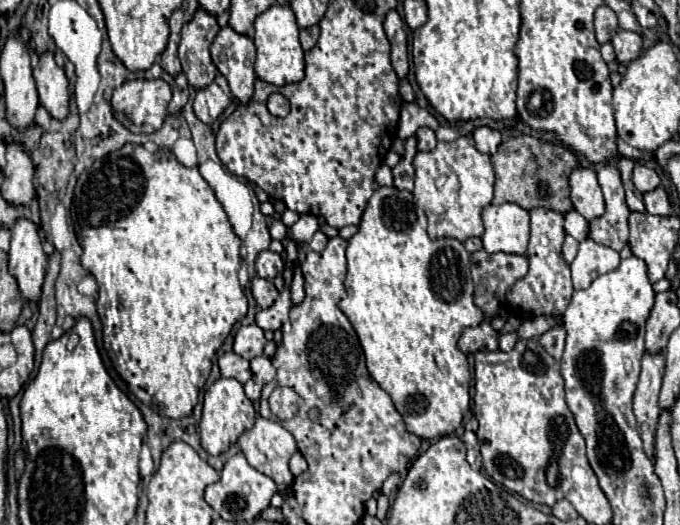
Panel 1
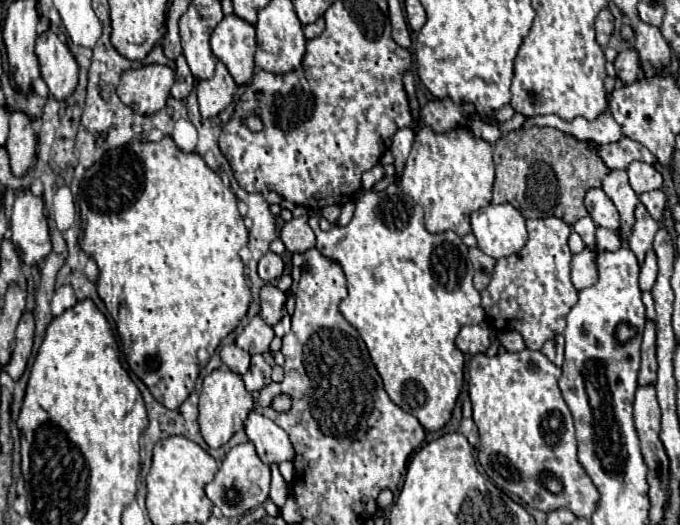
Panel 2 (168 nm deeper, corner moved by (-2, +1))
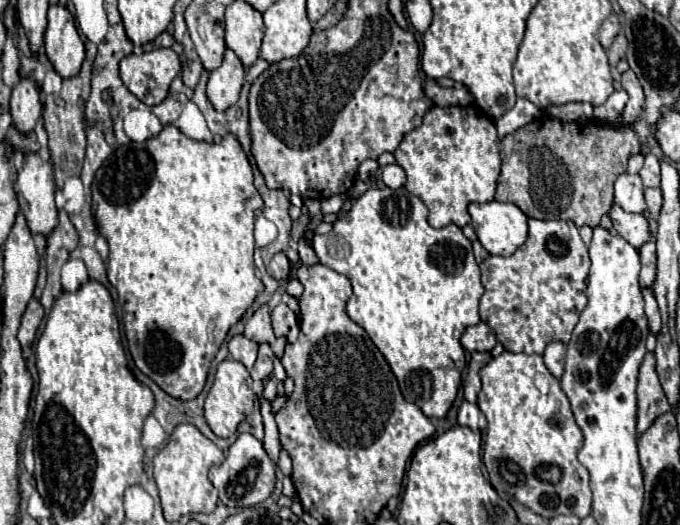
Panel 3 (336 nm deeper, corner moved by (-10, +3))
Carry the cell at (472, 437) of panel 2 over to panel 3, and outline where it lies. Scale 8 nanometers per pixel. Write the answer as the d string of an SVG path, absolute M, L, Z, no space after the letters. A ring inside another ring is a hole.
M463 401L457 414L457 422L473 430L482 431L487 427L487 420L477 404Z

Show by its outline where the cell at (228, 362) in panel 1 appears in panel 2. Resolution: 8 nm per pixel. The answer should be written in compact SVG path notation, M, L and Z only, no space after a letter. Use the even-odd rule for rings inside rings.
M225 345L221 349L221 361L237 375L243 375L247 373L249 369L249 361L251 361L251 355L245 353L243 349L239 349L237 345Z

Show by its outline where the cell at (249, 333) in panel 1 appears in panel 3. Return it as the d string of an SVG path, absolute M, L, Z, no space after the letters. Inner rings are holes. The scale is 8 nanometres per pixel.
M261 305L245 323L245 337L255 343L275 343L271 329L271 307Z

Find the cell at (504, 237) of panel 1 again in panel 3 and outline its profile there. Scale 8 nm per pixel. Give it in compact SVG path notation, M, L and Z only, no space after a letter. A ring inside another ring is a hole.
M471 203L471 225L491 255L513 255L527 239L527 217L513 203Z

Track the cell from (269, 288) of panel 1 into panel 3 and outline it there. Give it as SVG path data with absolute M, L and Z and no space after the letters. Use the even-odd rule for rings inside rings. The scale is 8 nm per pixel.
M277 305L273 311L271 311L271 319L273 319L273 331L275 331L275 337L281 337L281 335L287 335L291 325L295 325L295 313L285 305Z

